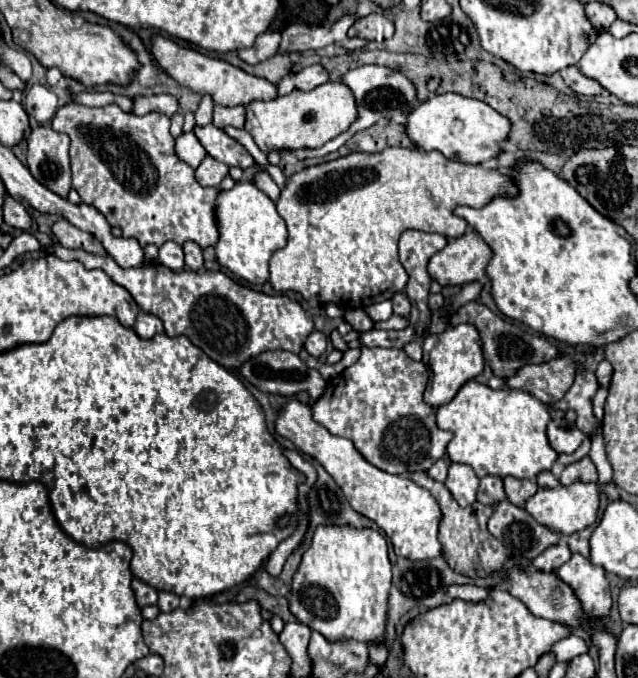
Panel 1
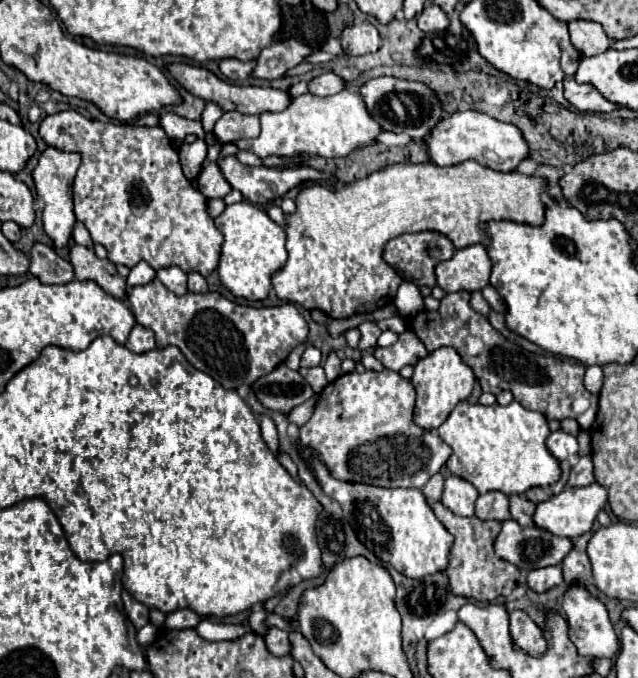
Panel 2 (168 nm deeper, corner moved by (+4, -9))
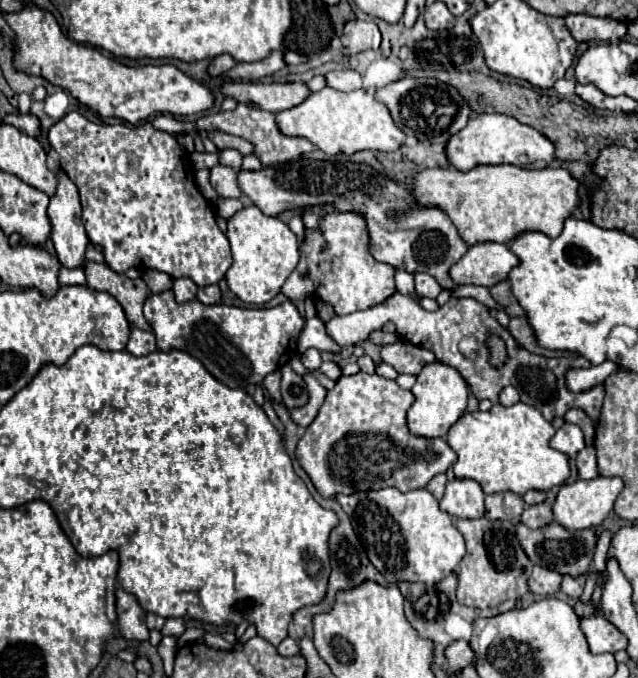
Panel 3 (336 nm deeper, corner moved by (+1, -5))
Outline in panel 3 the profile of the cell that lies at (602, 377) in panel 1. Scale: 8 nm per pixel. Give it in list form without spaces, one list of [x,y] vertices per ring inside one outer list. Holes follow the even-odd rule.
[[[607,360],[599,366],[591,366],[591,368],[569,368],[569,372],[565,372],[565,386],[571,392],[585,392],[597,384],[603,384],[607,380],[607,376],[611,376],[613,372],[621,370],[619,364]]]

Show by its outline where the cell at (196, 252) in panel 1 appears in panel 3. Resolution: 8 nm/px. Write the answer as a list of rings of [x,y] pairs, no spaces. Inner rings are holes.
[[[203,286],[203,288],[199,288],[197,300],[201,300],[201,304],[221,304],[219,286]]]

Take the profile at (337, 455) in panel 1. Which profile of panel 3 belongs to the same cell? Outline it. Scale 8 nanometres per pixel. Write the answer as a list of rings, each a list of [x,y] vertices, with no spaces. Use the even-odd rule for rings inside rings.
[[[383,488],[351,496],[339,494],[335,500],[349,514],[353,530],[357,532],[371,564],[385,576],[387,582],[437,584],[455,572],[457,564],[465,556],[465,540],[461,532],[425,488],[405,494],[397,488]]]

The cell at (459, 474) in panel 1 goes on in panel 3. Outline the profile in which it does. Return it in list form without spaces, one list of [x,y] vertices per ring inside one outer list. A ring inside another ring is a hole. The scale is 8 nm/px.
[[[451,480],[439,506],[455,518],[483,518],[483,498],[485,494],[475,480]]]

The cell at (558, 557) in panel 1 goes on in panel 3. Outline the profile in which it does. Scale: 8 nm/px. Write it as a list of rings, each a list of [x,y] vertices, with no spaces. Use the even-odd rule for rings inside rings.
[[[535,566],[535,568],[533,568],[533,574],[531,574],[531,578],[529,578],[529,586],[531,586],[531,592],[533,592],[533,594],[549,596],[549,594],[559,592],[561,580],[563,580],[563,576],[561,576],[559,572],[553,572],[553,570]]]

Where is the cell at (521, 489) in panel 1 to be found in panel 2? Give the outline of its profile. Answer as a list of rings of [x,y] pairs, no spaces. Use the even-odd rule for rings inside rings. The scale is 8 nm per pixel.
[[[512,494],[510,496],[510,514],[520,526],[532,526],[534,510],[536,510],[536,504],[526,500],[524,494]]]

